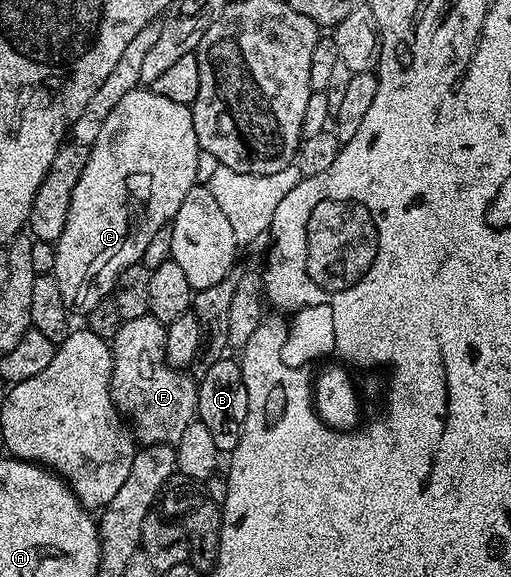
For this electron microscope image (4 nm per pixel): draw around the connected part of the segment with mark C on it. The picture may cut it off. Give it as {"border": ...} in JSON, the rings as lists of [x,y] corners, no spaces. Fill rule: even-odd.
{"border":[[[137,87],[130,91],[130,95],[122,95],[118,107],[114,107],[114,111],[110,111],[102,132],[98,134],[98,139],[88,150],[86,167],[82,170],[82,175],[74,187],[74,195],[70,195],[70,215],[66,215],[66,227],[62,227],[62,235],[54,242],[56,258],[52,273],[58,283],[58,291],[62,291],[62,299],[69,310],[76,312],[77,309],[80,315],[88,314],[100,300],[111,294],[118,275],[122,275],[122,271],[126,271],[126,267],[137,264],[141,260],[150,239],[154,239],[154,235],[158,235],[158,231],[162,231],[176,218],[178,207],[182,207],[182,199],[186,199],[186,195],[190,195],[192,188],[197,185],[199,177],[196,176],[200,173],[200,157],[202,158],[202,150],[198,143],[198,135],[194,135],[194,119],[189,106],[174,103],[170,99],[162,99],[162,95],[153,93],[148,87]]]}

